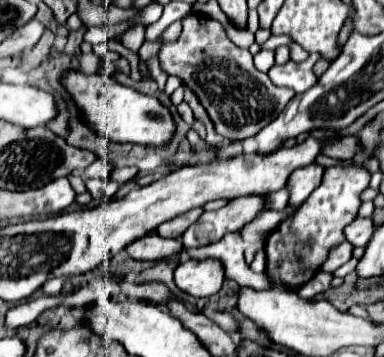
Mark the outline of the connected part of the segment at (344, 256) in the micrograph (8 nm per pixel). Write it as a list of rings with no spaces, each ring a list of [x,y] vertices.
[[[340,242],[338,246],[330,248],[326,262],[322,264],[324,272],[334,272],[338,266],[342,266],[344,262],[348,262],[352,258],[352,246],[346,242]]]

